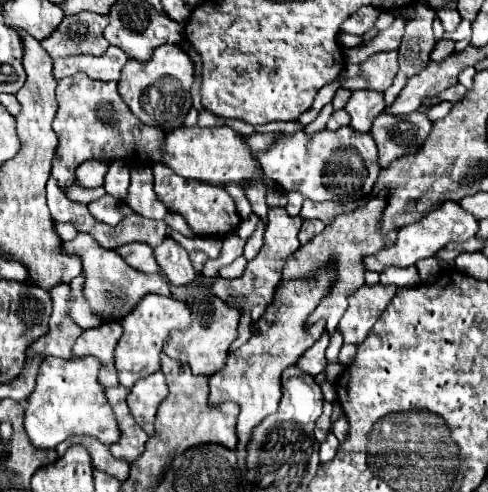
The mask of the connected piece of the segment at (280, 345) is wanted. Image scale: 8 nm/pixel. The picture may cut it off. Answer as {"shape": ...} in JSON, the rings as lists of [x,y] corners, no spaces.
{"shape":[[[322,270],[320,278],[302,278],[302,280],[290,280],[280,286],[274,304],[266,310],[264,318],[252,324],[252,338],[240,346],[238,350],[230,352],[230,358],[226,360],[224,370],[208,378],[210,396],[208,404],[222,404],[222,402],[236,402],[240,406],[238,422],[236,422],[236,434],[238,434],[238,470],[242,476],[246,476],[246,452],[248,444],[252,440],[252,430],[270,414],[278,410],[280,402],[280,374],[288,366],[294,366],[298,358],[322,336],[324,322],[316,322],[310,328],[304,328],[304,322],[308,314],[318,306],[318,302],[324,298],[326,290],[334,282],[334,274],[330,270]]]}

